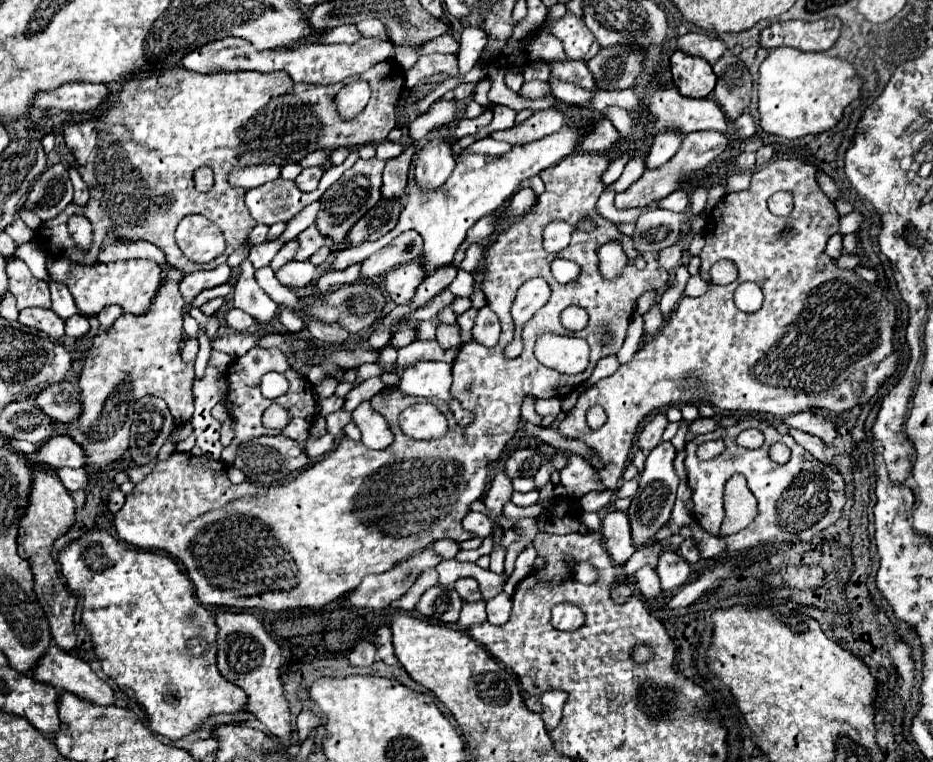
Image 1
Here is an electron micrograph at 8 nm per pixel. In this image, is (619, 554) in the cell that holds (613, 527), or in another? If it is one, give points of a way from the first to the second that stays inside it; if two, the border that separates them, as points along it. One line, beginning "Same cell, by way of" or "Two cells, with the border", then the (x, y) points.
Same cell, by way of (624, 538)

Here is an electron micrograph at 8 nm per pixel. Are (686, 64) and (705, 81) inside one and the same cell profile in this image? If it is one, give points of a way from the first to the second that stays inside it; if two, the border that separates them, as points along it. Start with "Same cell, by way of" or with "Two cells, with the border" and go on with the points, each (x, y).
Same cell, by way of (691, 78), (701, 81)

